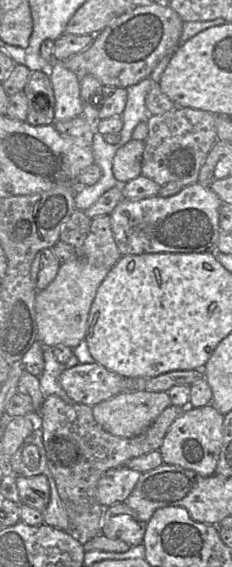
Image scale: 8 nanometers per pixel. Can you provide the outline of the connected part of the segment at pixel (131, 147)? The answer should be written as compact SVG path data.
M131 139L116 152L112 169L119 185L124 185L141 175L144 148L145 141Z

